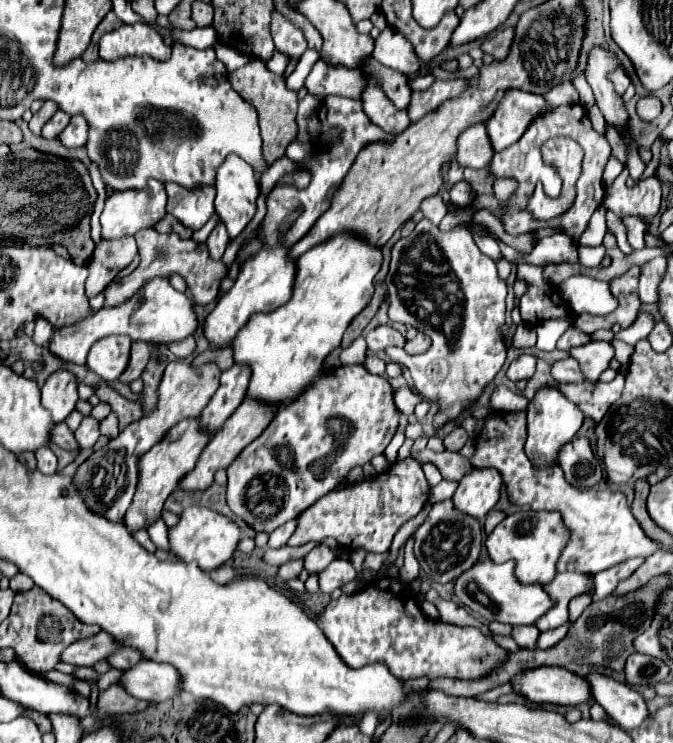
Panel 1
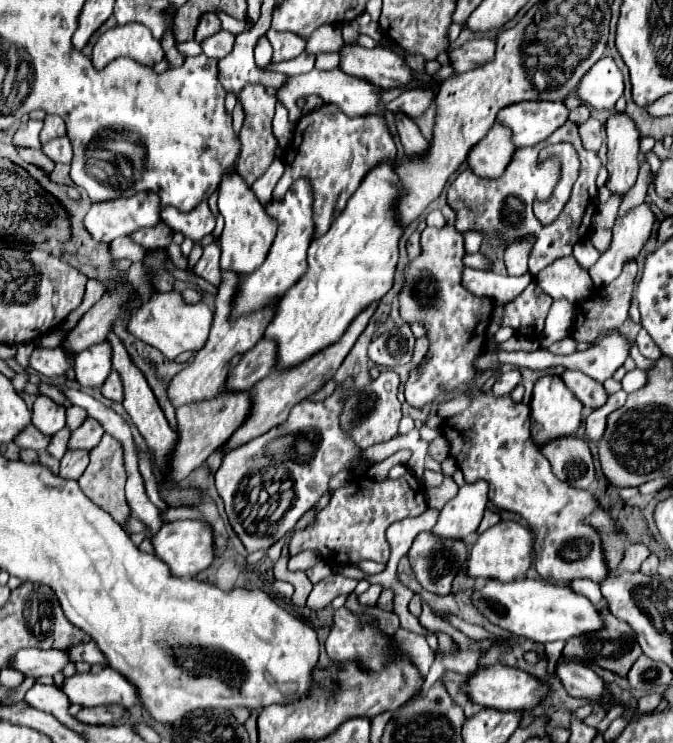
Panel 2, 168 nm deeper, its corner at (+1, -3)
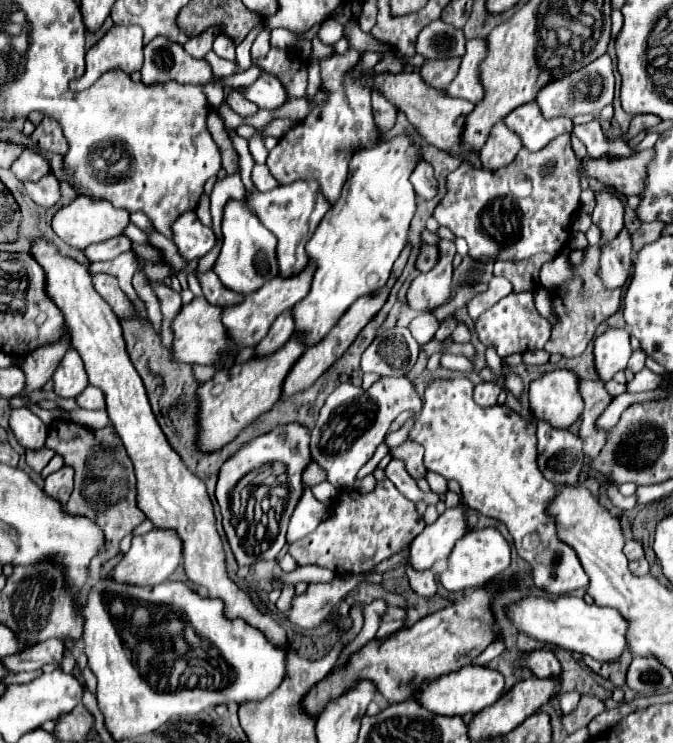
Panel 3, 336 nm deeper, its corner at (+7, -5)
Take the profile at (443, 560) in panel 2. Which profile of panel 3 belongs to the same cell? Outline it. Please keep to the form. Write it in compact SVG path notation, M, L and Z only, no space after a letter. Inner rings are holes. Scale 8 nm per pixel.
M405 565L405 571L411 581L413 591L417 591L419 595L425 595L425 597L433 597L437 593L437 579L431 569L429 571L413 571L413 567Z

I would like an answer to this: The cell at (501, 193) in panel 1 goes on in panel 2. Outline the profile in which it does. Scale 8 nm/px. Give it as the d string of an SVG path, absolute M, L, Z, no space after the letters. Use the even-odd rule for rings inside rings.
M530 235L527 241L517 241L517 243L511 243L507 245L505 249L505 265L507 265L507 273L509 275L525 275L527 273L527 257L529 257L529 251L533 247L535 239Z

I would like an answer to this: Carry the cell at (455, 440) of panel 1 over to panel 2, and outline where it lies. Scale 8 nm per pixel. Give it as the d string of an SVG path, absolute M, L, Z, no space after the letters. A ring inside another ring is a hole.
M437 437L435 441L429 443L429 451L427 451L437 463L443 463L447 459L447 441L443 441L443 437Z

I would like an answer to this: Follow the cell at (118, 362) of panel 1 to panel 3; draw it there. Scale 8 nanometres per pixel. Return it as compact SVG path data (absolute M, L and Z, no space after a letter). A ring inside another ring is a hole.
M71 349L63 357L61 365L53 375L53 381L55 381L55 393L61 397L77 397L89 385L85 365L81 363L81 355L77 355L75 349Z

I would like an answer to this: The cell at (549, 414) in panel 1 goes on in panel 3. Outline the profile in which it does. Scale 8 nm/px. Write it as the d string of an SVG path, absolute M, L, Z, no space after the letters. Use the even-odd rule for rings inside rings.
M567 369L541 375L529 385L529 405L537 421L547 421L557 429L569 429L583 411L577 391L579 379Z

